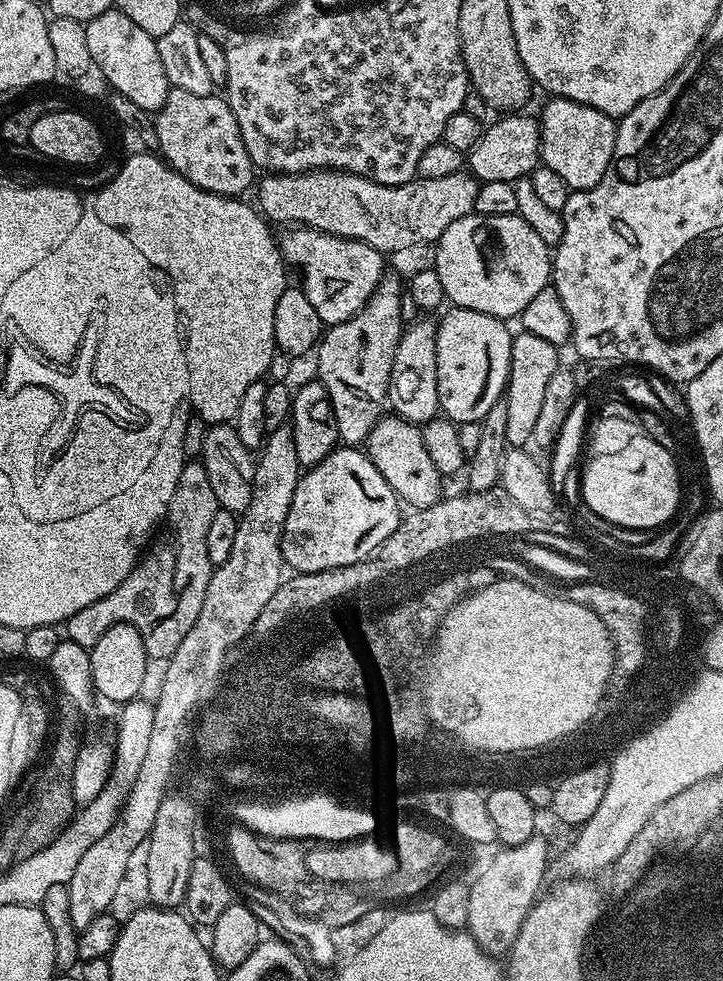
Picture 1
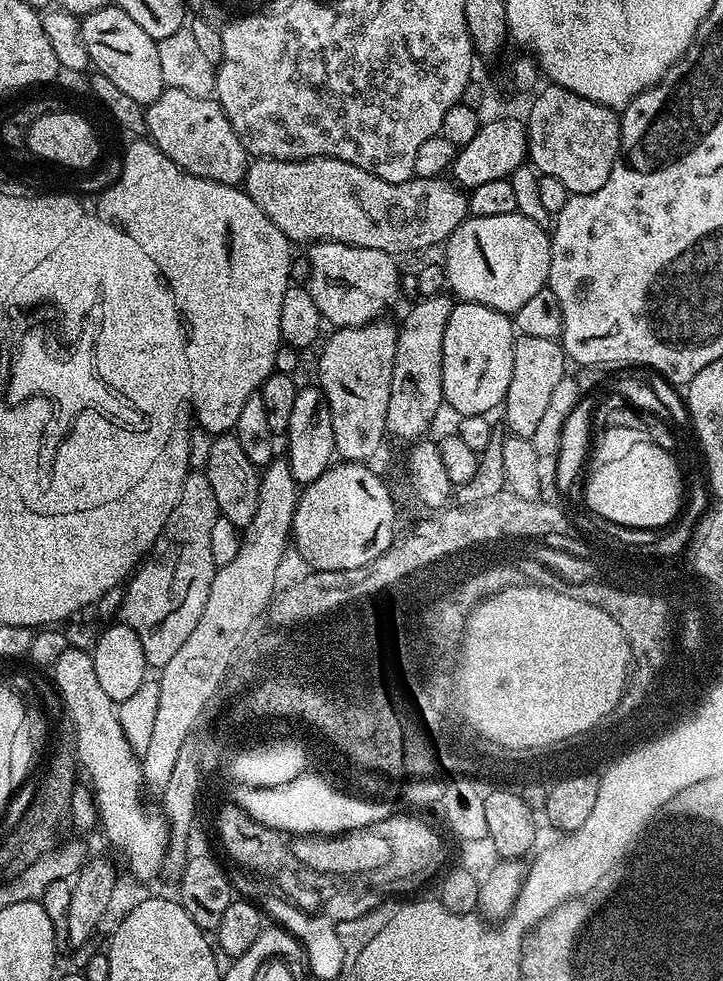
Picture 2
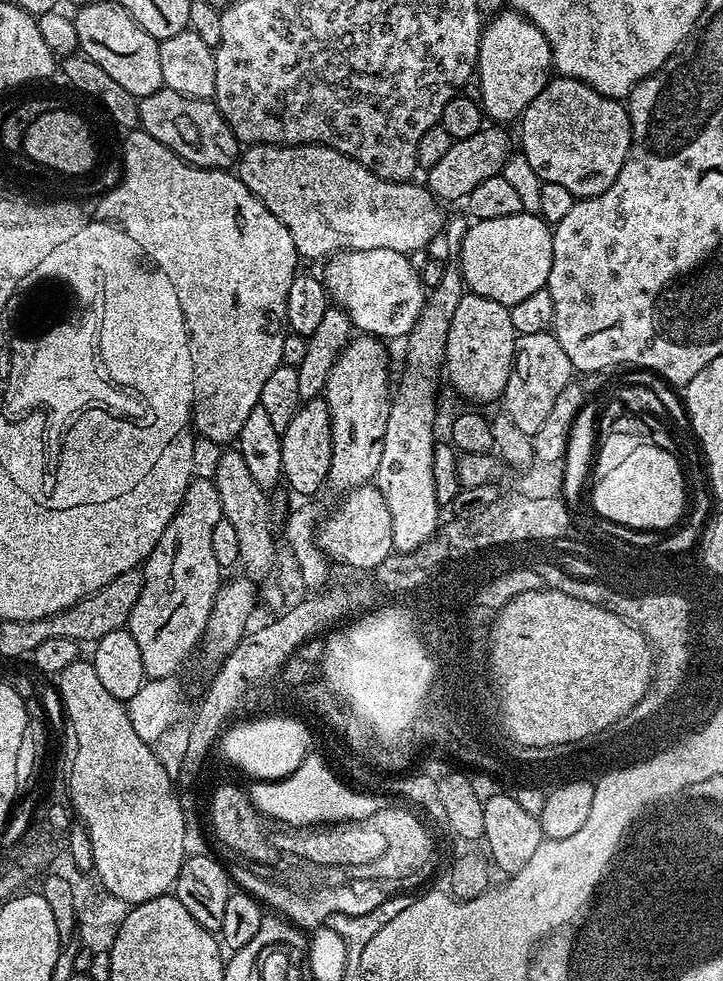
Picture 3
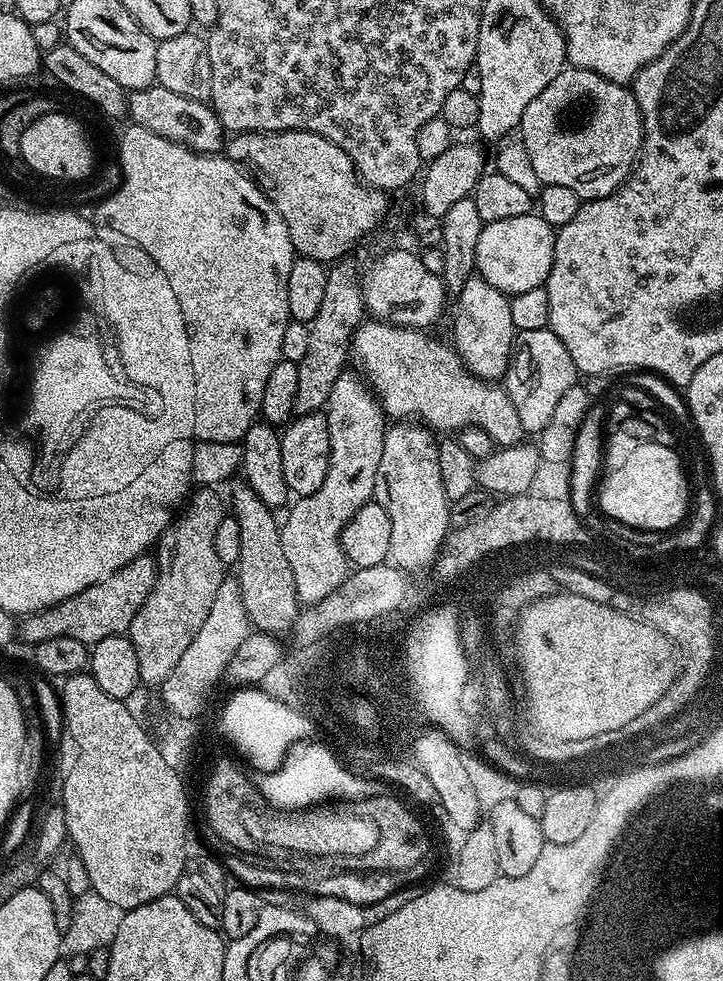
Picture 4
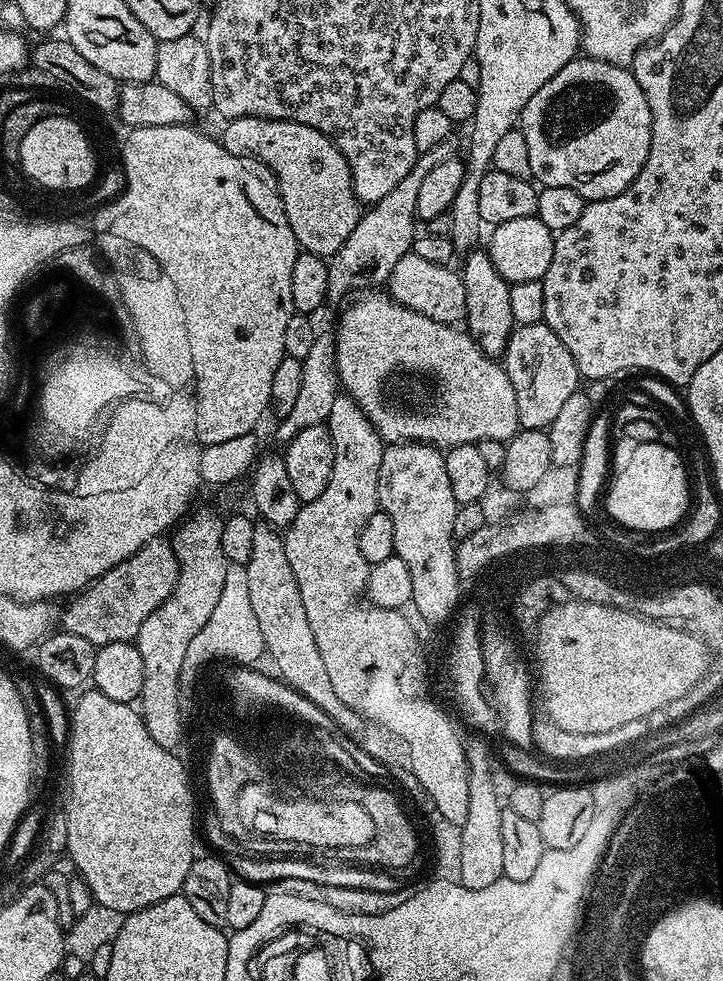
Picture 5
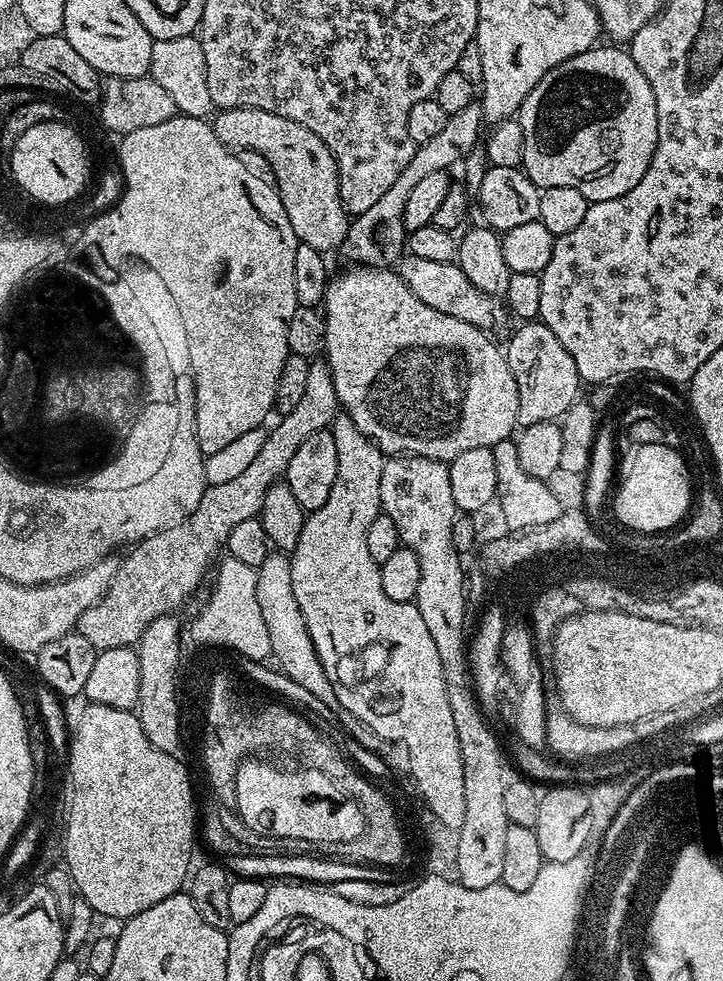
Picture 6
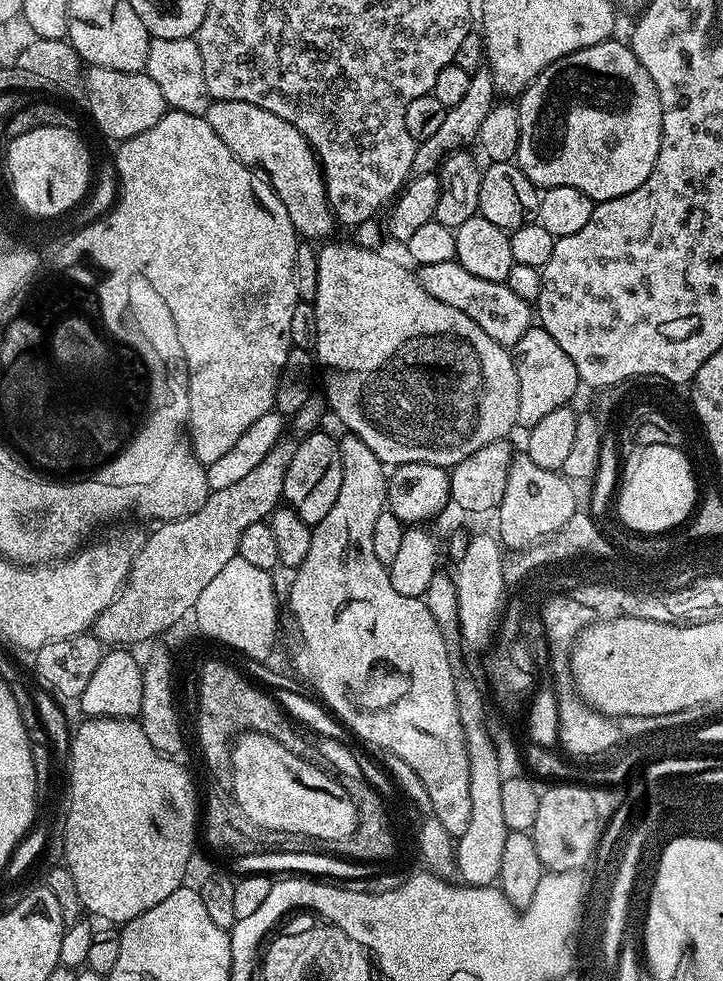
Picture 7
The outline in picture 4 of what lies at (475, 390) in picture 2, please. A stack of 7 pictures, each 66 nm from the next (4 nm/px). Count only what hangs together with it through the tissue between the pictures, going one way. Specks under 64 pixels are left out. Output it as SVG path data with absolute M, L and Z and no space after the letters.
M479 274L469 276L468 281L462 286L462 290L455 293L456 313L452 316L452 337L451 343L461 358L464 365L476 376L483 380L499 381L505 370L508 368L508 360L512 357L512 345L516 338L516 327L510 318L510 299L504 295L502 290L490 286L490 282L483 280Z

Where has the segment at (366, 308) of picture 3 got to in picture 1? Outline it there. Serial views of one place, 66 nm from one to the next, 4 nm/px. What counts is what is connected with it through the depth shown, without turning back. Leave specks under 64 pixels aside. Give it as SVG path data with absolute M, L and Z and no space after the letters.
M292 226L279 233L278 243L285 265L300 271L306 298L310 298L318 318L326 326L341 324L362 310L370 294L386 274L385 253L374 250L366 242L326 234L322 230Z

